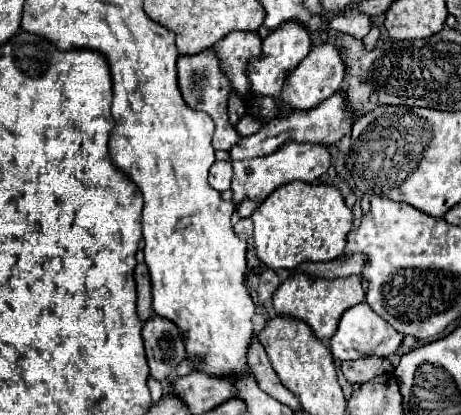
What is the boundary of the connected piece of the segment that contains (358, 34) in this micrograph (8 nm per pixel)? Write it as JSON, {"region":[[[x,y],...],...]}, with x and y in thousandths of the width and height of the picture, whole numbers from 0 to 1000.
{"region":[[[755,29],[755,34],[733,34],[716,43],[716,67],[733,72],[742,82],[755,82],[764,92],[790,92],[803,77],[803,43],[794,34],[777,29]]]}

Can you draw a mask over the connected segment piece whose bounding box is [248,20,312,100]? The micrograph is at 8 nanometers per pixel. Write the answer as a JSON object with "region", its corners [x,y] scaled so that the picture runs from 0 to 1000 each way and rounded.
{"region":[[[625,48],[607,58],[594,77],[586,77],[568,101],[568,140],[542,149],[538,188],[547,198],[547,227],[605,241],[620,173],[633,169],[672,125],[672,106],[677,106],[677,77],[646,48]]]}

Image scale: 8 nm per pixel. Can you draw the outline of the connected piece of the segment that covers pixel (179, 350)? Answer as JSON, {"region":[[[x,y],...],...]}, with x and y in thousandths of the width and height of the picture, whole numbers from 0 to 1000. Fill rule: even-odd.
{"region":[[[330,761],[312,776],[308,819],[317,839],[317,863],[325,901],[338,916],[360,916],[382,892],[382,882],[403,863],[399,810],[386,786],[351,761]]]}

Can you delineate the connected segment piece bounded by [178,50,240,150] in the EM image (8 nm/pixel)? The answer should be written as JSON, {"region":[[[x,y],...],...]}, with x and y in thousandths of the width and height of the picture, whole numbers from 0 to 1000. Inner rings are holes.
{"region":[[[443,120],[438,130],[425,130],[416,140],[390,135],[386,140],[386,202],[390,202],[390,217],[403,236],[403,246],[412,255],[421,255],[421,265],[438,265],[438,270],[460,280],[460,289],[469,299],[469,323],[464,323],[464,342],[460,342],[464,361],[499,361],[521,337],[521,323],[508,313],[508,304],[495,304],[490,246],[495,246],[495,231],[503,222],[503,202],[477,173],[473,140],[451,120]]]}

